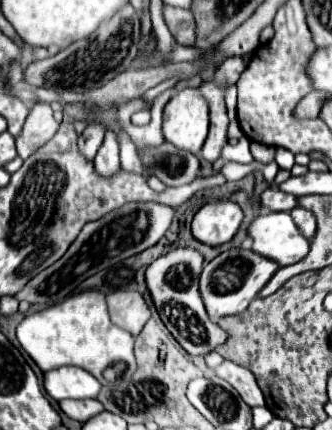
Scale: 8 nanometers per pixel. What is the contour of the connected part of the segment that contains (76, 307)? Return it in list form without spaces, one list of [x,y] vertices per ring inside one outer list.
[[[100,290],[70,294],[59,304],[25,316],[23,322],[17,326],[17,338],[23,350],[43,372],[71,364],[85,368],[101,384],[107,384],[107,380],[103,380],[103,370],[117,362],[123,362],[127,366],[125,376],[131,376],[135,372],[133,336],[127,330],[111,324],[105,294]]]

